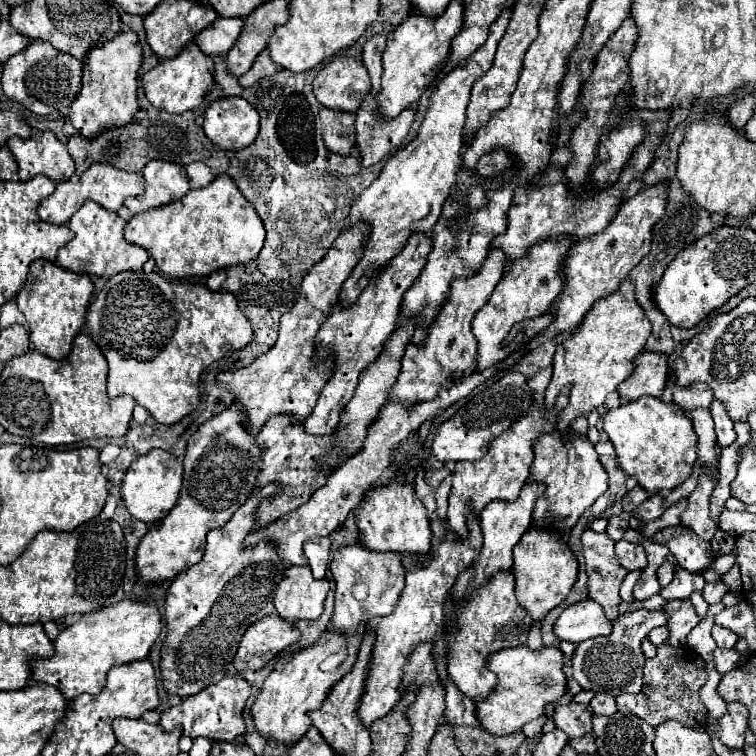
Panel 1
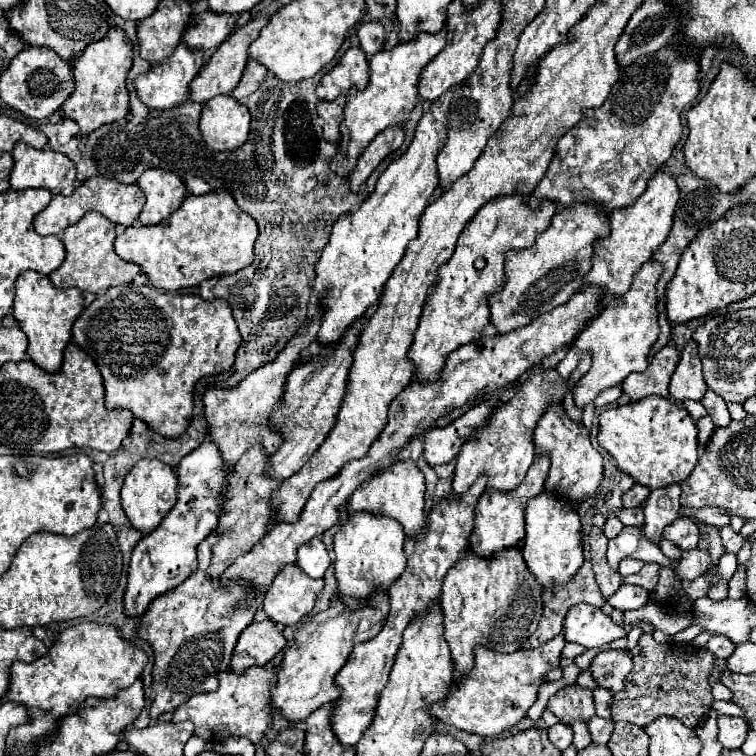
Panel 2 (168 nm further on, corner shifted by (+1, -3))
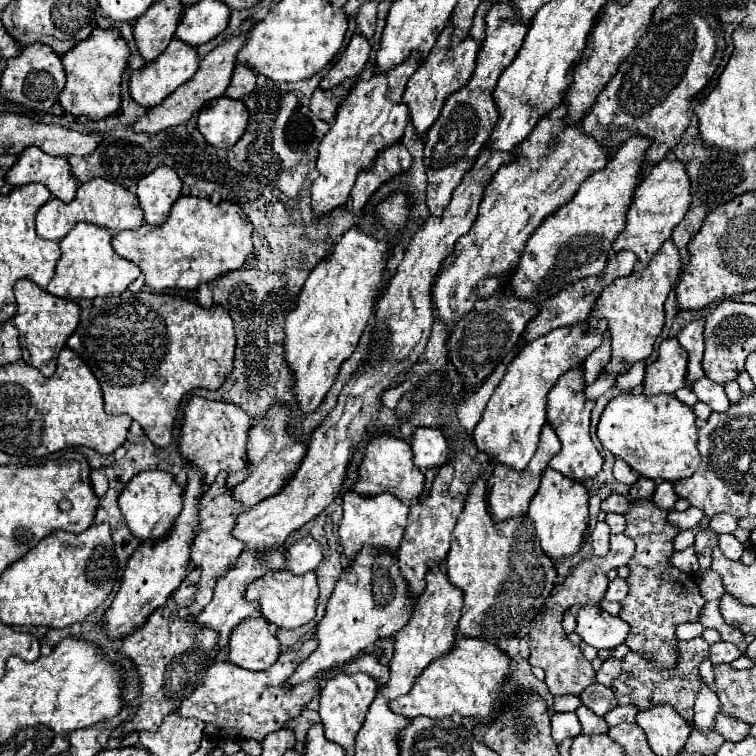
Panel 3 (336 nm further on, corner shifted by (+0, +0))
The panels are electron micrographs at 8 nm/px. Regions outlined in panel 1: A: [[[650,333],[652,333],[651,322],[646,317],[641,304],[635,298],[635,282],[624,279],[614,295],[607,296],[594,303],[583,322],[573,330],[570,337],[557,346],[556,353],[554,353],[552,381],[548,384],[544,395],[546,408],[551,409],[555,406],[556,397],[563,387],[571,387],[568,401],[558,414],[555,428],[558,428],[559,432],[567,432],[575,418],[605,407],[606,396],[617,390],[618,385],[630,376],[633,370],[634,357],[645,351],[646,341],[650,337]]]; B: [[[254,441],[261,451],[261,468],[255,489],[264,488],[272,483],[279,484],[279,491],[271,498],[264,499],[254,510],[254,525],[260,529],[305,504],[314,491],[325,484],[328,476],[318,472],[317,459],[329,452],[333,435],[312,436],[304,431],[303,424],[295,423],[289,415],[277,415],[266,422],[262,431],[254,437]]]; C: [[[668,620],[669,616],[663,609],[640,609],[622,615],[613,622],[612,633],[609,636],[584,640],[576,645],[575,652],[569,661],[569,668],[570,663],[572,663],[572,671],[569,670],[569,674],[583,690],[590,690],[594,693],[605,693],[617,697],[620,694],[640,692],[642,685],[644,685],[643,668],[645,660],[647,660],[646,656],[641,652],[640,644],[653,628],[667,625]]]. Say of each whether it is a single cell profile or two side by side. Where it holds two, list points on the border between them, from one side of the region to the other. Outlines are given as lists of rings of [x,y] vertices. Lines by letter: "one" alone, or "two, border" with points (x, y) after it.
A: one
B: one
C: one

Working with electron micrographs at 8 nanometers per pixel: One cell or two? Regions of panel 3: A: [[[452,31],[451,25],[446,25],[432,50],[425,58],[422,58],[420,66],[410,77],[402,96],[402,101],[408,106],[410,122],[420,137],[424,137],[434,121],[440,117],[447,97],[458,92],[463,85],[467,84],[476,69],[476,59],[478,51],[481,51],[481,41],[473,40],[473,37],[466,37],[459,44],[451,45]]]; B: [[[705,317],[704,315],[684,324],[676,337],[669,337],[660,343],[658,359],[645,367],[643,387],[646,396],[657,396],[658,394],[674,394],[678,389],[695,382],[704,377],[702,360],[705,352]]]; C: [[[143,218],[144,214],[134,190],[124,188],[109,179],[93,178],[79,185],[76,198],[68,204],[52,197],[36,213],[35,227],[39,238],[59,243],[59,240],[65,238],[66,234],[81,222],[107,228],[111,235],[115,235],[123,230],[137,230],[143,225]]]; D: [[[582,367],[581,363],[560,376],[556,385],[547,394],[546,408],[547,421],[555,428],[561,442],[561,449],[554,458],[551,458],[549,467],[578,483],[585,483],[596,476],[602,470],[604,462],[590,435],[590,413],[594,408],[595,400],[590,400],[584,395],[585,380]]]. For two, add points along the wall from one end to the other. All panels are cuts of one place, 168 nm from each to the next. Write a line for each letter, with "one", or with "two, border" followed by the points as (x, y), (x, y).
A: one
B: two, border (674, 337), (687, 353), (685, 378), (688, 383)
C: one
D: one

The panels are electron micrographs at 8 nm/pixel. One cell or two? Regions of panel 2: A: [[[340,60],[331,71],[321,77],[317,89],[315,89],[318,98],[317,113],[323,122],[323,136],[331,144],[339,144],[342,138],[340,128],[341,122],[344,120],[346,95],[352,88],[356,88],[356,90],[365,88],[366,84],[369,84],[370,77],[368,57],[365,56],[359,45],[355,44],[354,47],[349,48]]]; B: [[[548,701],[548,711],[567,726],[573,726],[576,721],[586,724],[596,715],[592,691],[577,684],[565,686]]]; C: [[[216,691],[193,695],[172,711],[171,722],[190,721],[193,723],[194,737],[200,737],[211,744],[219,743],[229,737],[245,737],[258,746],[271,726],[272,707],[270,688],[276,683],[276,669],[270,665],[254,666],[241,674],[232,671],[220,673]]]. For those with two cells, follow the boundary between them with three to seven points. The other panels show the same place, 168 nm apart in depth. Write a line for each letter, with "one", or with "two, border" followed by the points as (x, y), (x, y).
A: two, border (345, 96), (339, 95), (332, 100), (318, 100)
B: one
C: one

